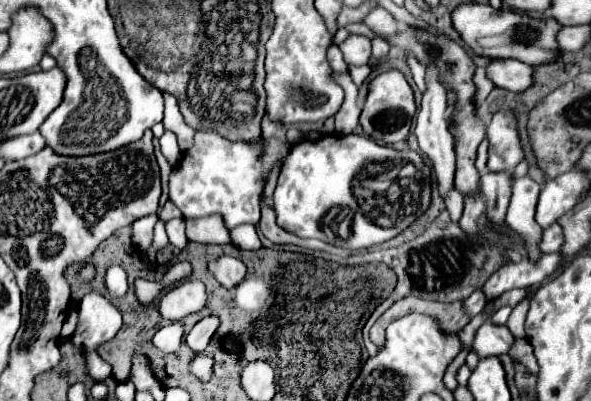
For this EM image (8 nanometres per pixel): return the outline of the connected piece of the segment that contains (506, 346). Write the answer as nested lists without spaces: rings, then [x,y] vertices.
[[[484,322],[474,334],[470,350],[476,352],[478,358],[500,356],[510,350],[512,342],[514,342],[514,338],[506,326],[496,326],[492,322]]]

